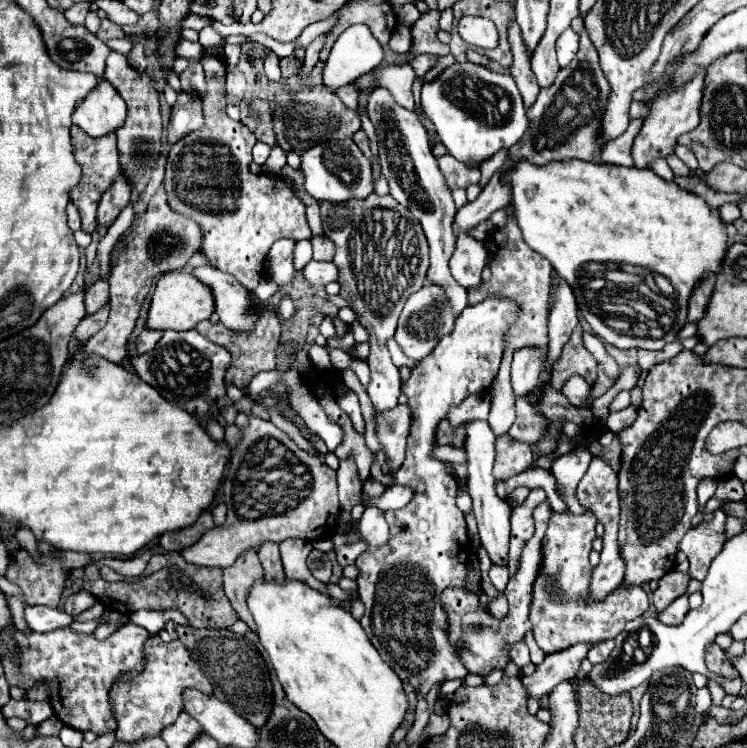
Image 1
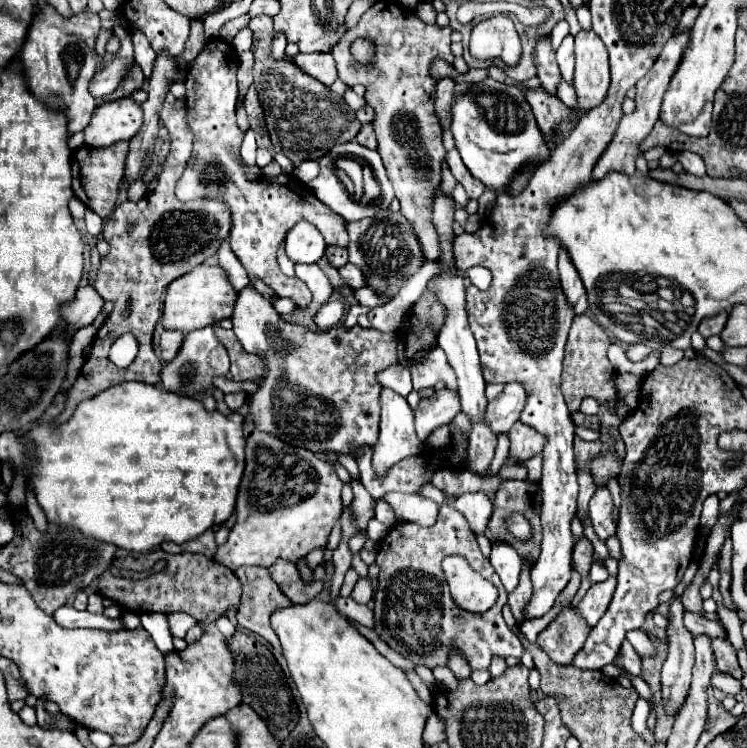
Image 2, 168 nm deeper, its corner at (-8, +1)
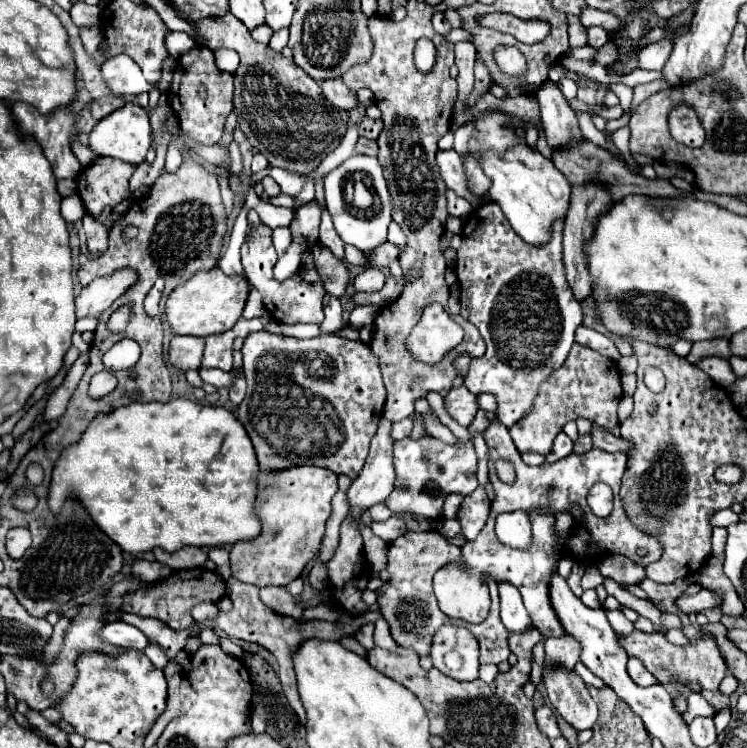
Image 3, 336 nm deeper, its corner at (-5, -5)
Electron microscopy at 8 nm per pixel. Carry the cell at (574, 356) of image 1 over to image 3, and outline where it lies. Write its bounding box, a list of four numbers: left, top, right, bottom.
[509,343,623,455]

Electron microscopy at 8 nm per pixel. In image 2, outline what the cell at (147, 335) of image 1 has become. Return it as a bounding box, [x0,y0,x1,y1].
[160,331,184,361]

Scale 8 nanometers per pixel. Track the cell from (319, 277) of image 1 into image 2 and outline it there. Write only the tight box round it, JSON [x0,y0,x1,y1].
[338,263,364,287]

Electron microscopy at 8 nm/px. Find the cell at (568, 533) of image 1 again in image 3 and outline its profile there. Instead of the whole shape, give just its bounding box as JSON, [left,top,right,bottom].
[543,669,597,731]

